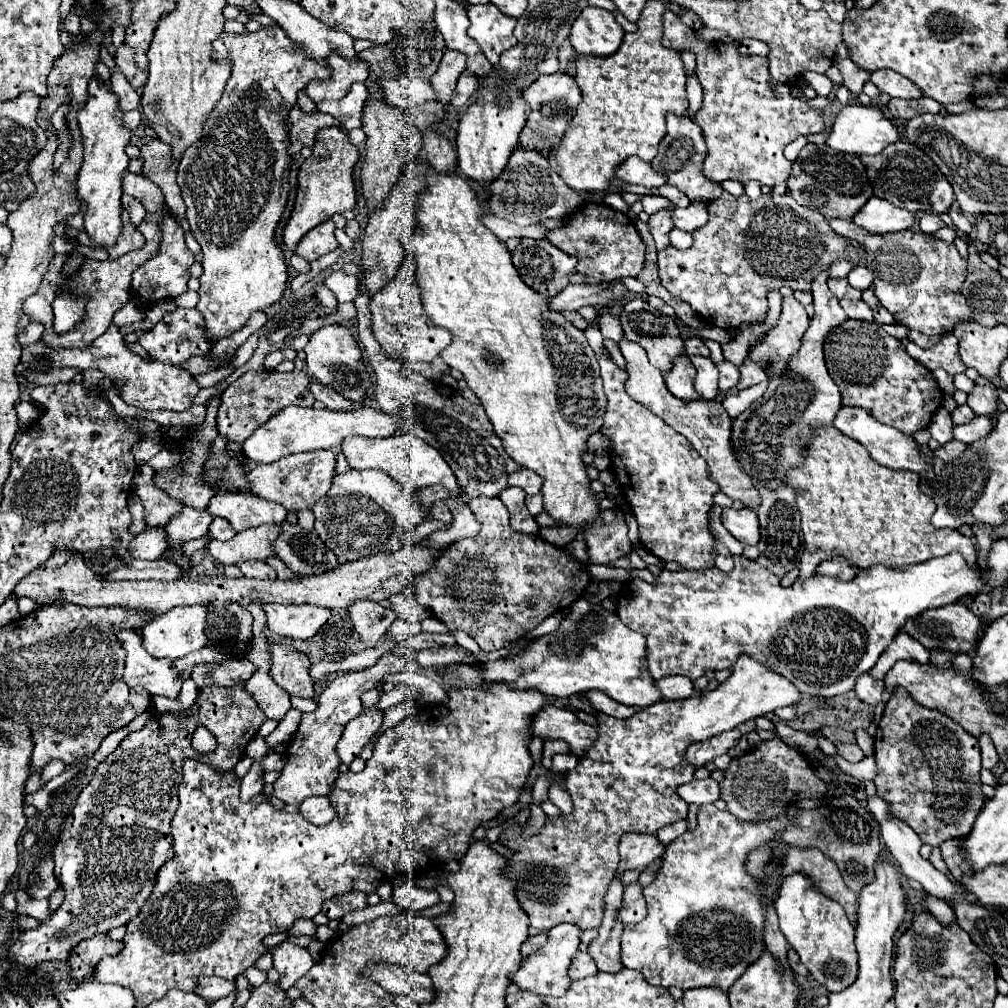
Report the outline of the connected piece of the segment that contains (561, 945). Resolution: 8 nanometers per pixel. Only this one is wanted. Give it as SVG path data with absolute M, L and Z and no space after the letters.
M559 924L555 928L549 930L549 938L545 942L545 946L531 954L527 960L523 960L521 968L511 974L511 980L521 988L521 990L529 990L533 994L547 994L547 996L563 996L567 992L567 988L571 986L571 976L569 976L569 966L571 960L575 958L575 954L579 952L579 944L581 944L581 928L573 926L573 924Z

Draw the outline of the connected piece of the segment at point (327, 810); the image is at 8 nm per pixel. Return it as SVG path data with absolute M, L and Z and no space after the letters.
M311 796L311 798L307 798L299 806L299 812L303 814L305 820L309 820L311 824L319 824L319 826L329 824L331 818L335 818L335 814L337 814L327 796Z

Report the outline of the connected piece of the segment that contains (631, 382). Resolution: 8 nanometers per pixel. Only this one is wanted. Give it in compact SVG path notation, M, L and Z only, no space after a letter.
M625 338L621 340L621 354L627 360L627 394L641 402L645 408L649 408L653 414L657 414L659 418L663 418L673 430L677 430L679 434L683 434L691 446L699 452L699 456L707 462L709 468L709 476L721 486L721 490L733 498L733 500L741 500L745 502L745 506L749 508L757 508L759 506L759 492L757 488L751 484L751 478L741 470L739 462L733 456L731 450L731 418L729 414L723 410L721 402L715 400L695 400L695 402L685 402L675 398L673 394L669 394L665 382L663 382L663 374L651 366L645 350L633 342L627 342Z

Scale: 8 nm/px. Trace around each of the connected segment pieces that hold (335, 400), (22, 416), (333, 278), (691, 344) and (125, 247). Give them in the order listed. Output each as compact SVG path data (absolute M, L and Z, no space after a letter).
M313 382L311 386L309 386L309 390L311 390L311 394L315 396L315 400L321 400L323 404L325 404L325 408L329 408L329 410L353 410L353 404L345 398L345 396L341 396L341 394L337 394L333 388L329 388L329 386L325 386L325 384L319 384L319 382Z
M17 402L15 412L17 412L17 418L23 426L29 426L29 424L37 422L37 418L41 418L41 408L33 402Z
M335 270L325 280L325 286L335 294L335 298L337 298L339 304L353 302L355 296L359 294L357 292L357 276L345 274L343 270Z
M697 336L689 338L689 340L685 342L685 348L687 348L687 354L701 354L701 356L709 356L709 354L711 354L709 348L705 346L705 342L703 342L701 338L697 338Z
M125 210L121 214L121 220L123 220L123 228L121 228L121 234L115 242L115 248L107 250L111 254L111 258L119 258L131 250L139 250L145 244L145 236L129 222L129 214Z

